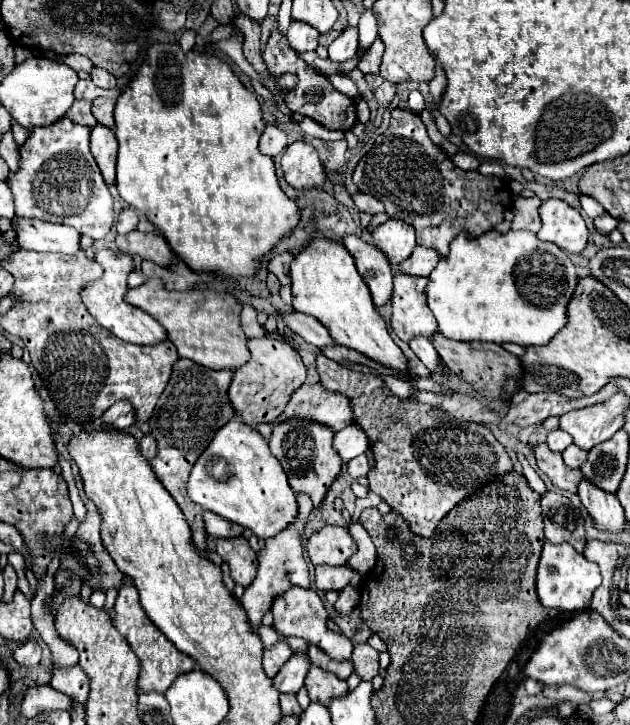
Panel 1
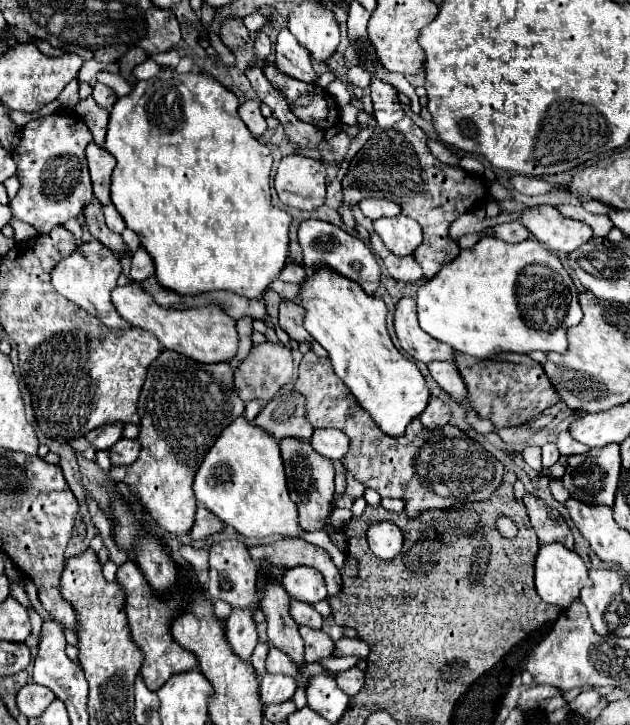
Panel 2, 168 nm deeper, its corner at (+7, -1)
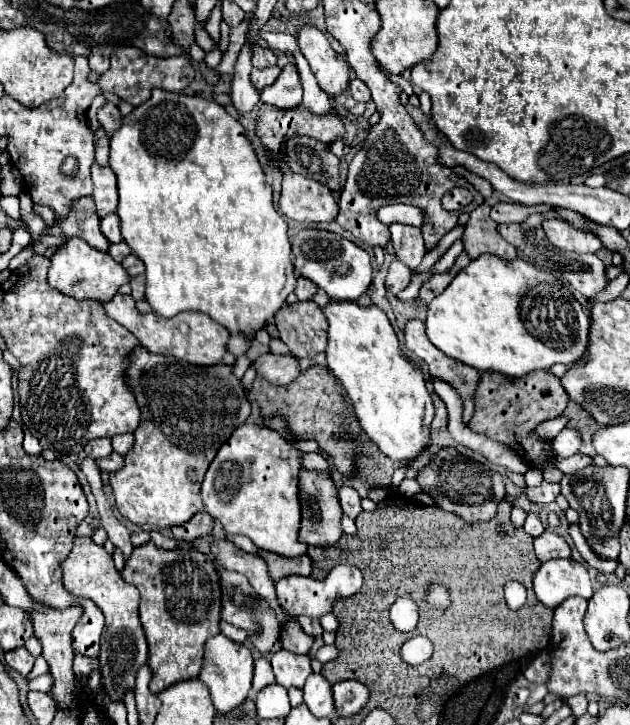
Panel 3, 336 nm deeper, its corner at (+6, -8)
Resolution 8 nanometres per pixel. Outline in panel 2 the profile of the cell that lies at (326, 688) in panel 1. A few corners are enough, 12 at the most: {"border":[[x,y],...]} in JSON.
{"border":[[269,581],[263,593],[269,643],[305,665],[299,627],[289,595]]}

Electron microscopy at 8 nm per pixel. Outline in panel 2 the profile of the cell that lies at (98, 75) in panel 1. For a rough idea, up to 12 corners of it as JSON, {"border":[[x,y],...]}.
{"border":[[95,83],[93,99],[105,109],[117,101],[117,93],[103,83]]}

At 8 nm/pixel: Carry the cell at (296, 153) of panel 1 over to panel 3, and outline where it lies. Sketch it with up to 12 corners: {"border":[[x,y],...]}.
{"border":[[286,172],[280,212],[332,222],[338,198],[316,180]]}

